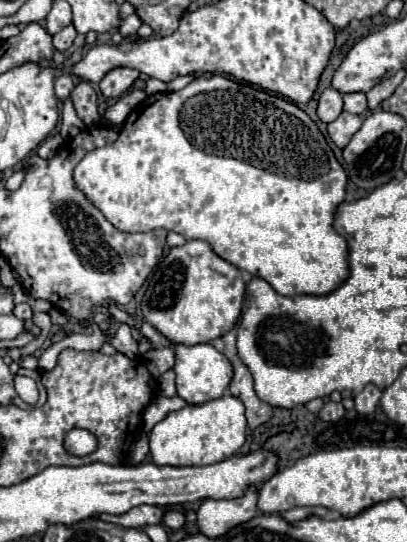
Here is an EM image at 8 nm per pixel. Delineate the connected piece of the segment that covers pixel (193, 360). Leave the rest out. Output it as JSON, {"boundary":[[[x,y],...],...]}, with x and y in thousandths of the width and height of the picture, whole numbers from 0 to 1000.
{"boundary":[[[356,594],[346,601],[346,613],[371,627],[371,635],[410,635],[430,649],[430,675],[425,675],[425,683],[430,683],[430,694],[435,694],[435,727],[455,742],[464,742],[464,745],[499,745],[499,742],[514,742],[514,738],[533,738],[563,716],[563,708],[572,701],[572,675],[518,635],[484,635],[484,638],[420,635],[376,601],[366,601]]]}

